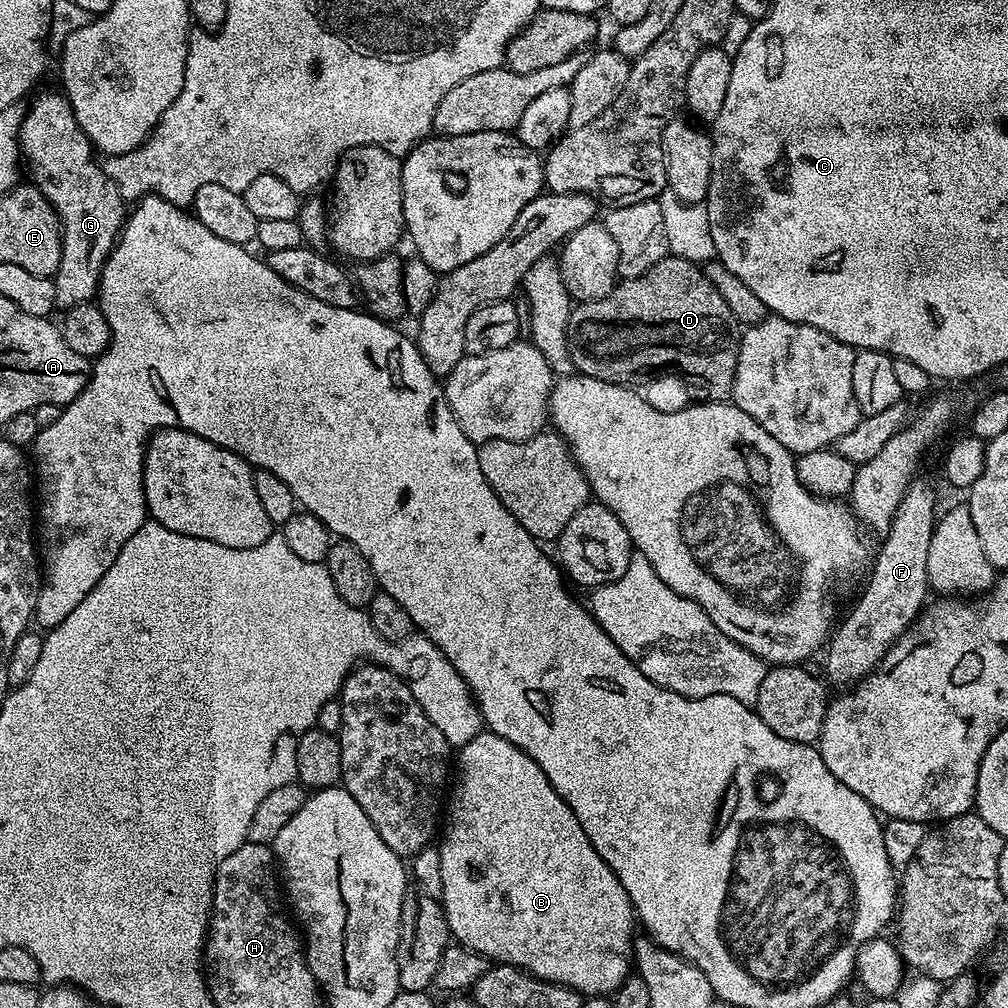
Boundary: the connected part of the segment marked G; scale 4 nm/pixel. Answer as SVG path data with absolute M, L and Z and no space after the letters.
M63 91L44 92L32 105L27 105L24 120L20 124L20 155L23 167L30 175L31 183L52 203L52 208L60 218L62 229L62 258L54 277L56 282L56 302L67 310L76 304L89 303L100 291L100 275L108 260L126 219L126 201L115 182L104 173L101 161L94 155L92 143L78 126L74 110Z

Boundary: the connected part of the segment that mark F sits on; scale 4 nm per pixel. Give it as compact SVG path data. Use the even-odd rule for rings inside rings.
M913 479L906 494L902 494L902 502L898 502L892 524L887 532L883 533L884 545L872 564L872 573L868 576L864 593L857 598L856 605L848 612L848 617L841 624L839 621L838 627L827 641L826 680L829 685L852 686L875 672L880 659L912 626L929 599L926 558L930 550L932 531L936 528L938 507L936 508L935 490L920 479Z

